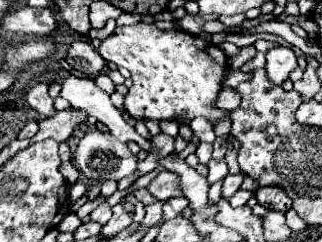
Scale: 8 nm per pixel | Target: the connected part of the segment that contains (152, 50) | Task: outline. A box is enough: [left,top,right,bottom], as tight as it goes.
[97,22,229,122]

